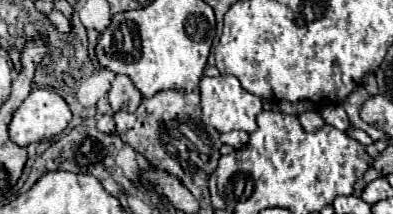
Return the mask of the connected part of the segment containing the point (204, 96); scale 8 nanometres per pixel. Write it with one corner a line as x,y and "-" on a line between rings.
217,76
217,78
201,78
201,108
203,108
203,122
207,126
217,128
219,132
231,132
231,130
243,130
243,132
255,132
257,122
255,118
263,112
263,102
259,96
247,92
235,76

